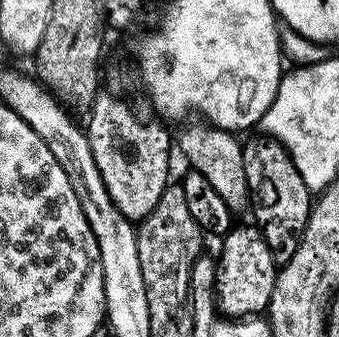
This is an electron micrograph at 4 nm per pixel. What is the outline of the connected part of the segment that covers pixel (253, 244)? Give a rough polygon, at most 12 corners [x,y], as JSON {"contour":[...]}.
{"contour":[[254,224],[222,235],[215,305],[231,320],[262,315],[277,273]]}

